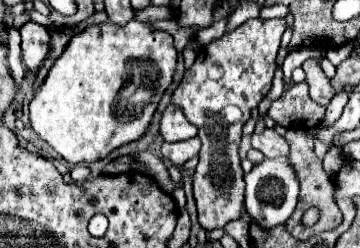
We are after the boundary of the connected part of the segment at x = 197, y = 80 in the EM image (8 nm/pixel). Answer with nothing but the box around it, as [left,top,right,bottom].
[172,18,284,232]

